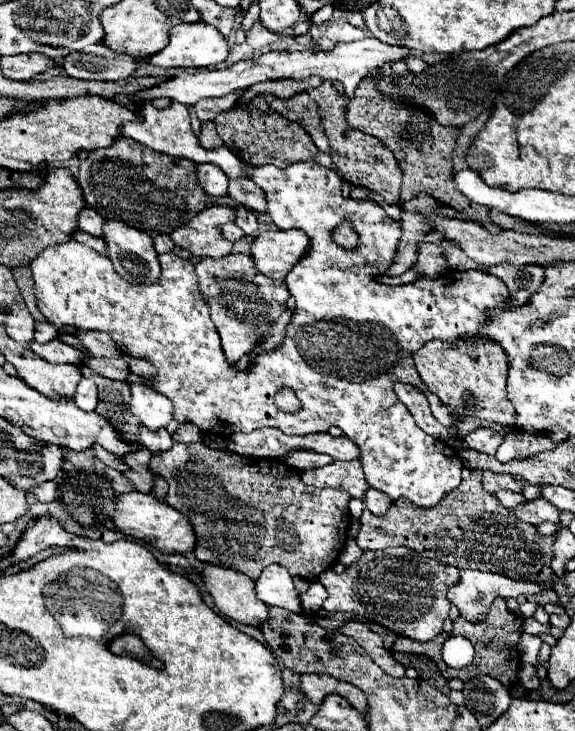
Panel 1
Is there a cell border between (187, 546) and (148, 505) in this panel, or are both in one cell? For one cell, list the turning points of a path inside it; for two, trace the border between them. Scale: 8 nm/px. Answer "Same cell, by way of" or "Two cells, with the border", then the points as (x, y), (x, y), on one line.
Same cell, by way of (155, 523)

